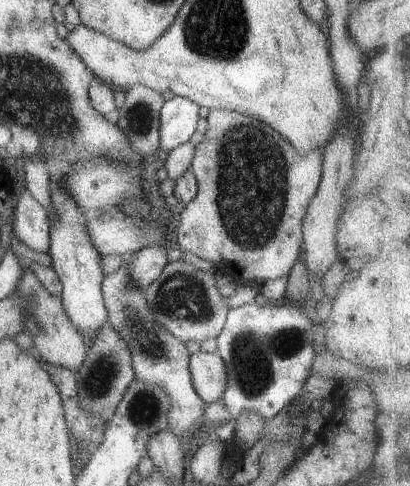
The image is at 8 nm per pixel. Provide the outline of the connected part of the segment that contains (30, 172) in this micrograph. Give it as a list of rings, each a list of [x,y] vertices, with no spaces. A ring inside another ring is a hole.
[[[26,157],[23,162],[25,189],[34,201],[42,205],[42,209],[46,211],[46,223],[50,225],[54,211],[50,209],[50,185],[47,167],[43,160],[30,161],[30,158]]]

